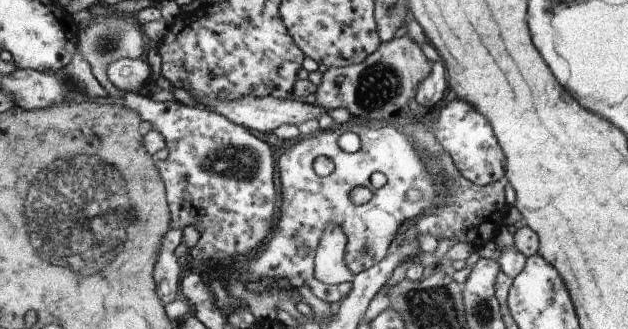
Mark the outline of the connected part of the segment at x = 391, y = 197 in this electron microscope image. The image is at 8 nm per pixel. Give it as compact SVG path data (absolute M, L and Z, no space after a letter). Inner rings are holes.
M348 120L342 125L320 130L311 138L299 139L285 150L278 164L283 200L281 216L277 218L272 236L256 254L247 259L219 262L216 268L211 269L217 276L225 276L229 280L233 278L242 283L276 278L292 289L306 284L322 301L340 302L351 293L344 288L344 283L329 285L315 276L315 256L329 223L338 225L346 233L349 241L345 259L352 276L356 276L380 264L388 256L400 226L406 220L419 218L422 212L436 210L436 206L442 202L443 193L436 192L434 180L413 142L393 128L391 123L376 125L361 120ZM346 131L356 133L361 139L361 147L355 153L348 153L338 147L338 138ZM320 156L330 158L334 164L333 171L325 177L314 172L314 162ZM374 172L382 172L387 178L386 184L378 190L370 182ZM356 186L365 186L374 194L365 205L356 206L350 202L350 190ZM412 190L422 192L420 200L410 200L408 192ZM303 244L308 249L304 258L298 252Z

